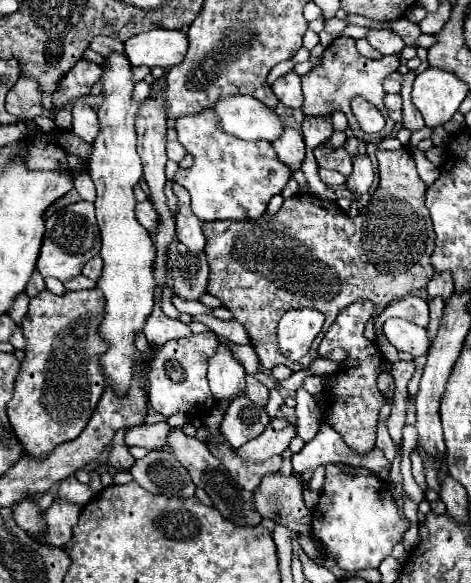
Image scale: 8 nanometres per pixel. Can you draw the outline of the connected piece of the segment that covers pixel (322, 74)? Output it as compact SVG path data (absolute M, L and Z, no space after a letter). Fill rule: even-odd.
M339 38L335 40L331 46L325 48L323 52L323 60L317 68L313 68L309 74L305 74L301 78L301 84L303 84L303 96L305 96L305 102L303 102L303 112L305 116L331 116L333 112L341 110L347 118L349 118L349 126L353 130L353 134L365 140L365 142L373 142L375 138L373 136L364 133L359 124L355 122L351 110L349 110L349 102L355 98L355 96L363 96L365 100L369 100L387 120L385 128L381 130L381 134L377 138L387 138L391 132L393 132L393 126L395 122L389 118L385 106L383 106L383 98L385 98L385 88L383 88L383 80L395 72L399 68L399 58L397 56L383 56L379 60L371 60L371 58L365 58L357 52L355 48L355 40L353 38Z

